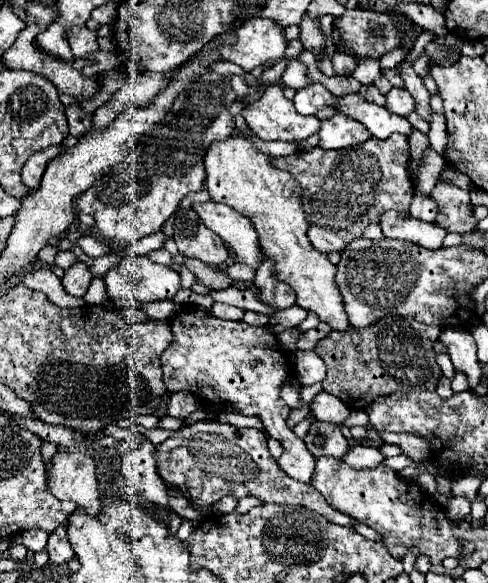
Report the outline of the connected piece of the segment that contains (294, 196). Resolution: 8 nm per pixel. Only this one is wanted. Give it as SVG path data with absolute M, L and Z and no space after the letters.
M242 134L216 140L204 156L206 190L214 202L232 206L254 224L264 256L274 260L278 280L292 286L298 306L316 312L320 320L328 322L334 330L348 330L350 322L334 284L336 266L330 264L328 256L318 252L306 236L308 222L302 210L300 184L296 184L296 178L288 176L288 172L276 168L272 160L274 156L260 152L254 142Z

